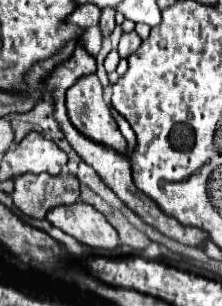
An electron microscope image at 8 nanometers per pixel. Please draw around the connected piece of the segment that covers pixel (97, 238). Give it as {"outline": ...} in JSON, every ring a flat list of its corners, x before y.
{"outline":[[86,202,56,206,48,212,46,218,52,222,52,226,64,230,90,248,112,250,120,244,118,232,112,228,112,224,108,224,104,214,100,214,94,206]]}

